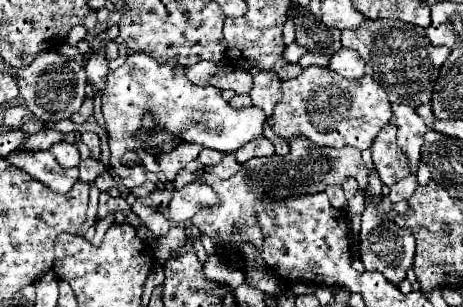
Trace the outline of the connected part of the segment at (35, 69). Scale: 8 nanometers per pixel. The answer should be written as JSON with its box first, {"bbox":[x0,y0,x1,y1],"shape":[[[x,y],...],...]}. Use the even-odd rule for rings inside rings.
{"bbox":[16,50,86,122],"shape":[[[52,50],[38,54],[28,68],[20,68],[16,78],[20,84],[22,100],[26,102],[28,110],[42,122],[58,122],[70,118],[70,114],[78,112],[86,98],[86,72],[82,64]]]}

